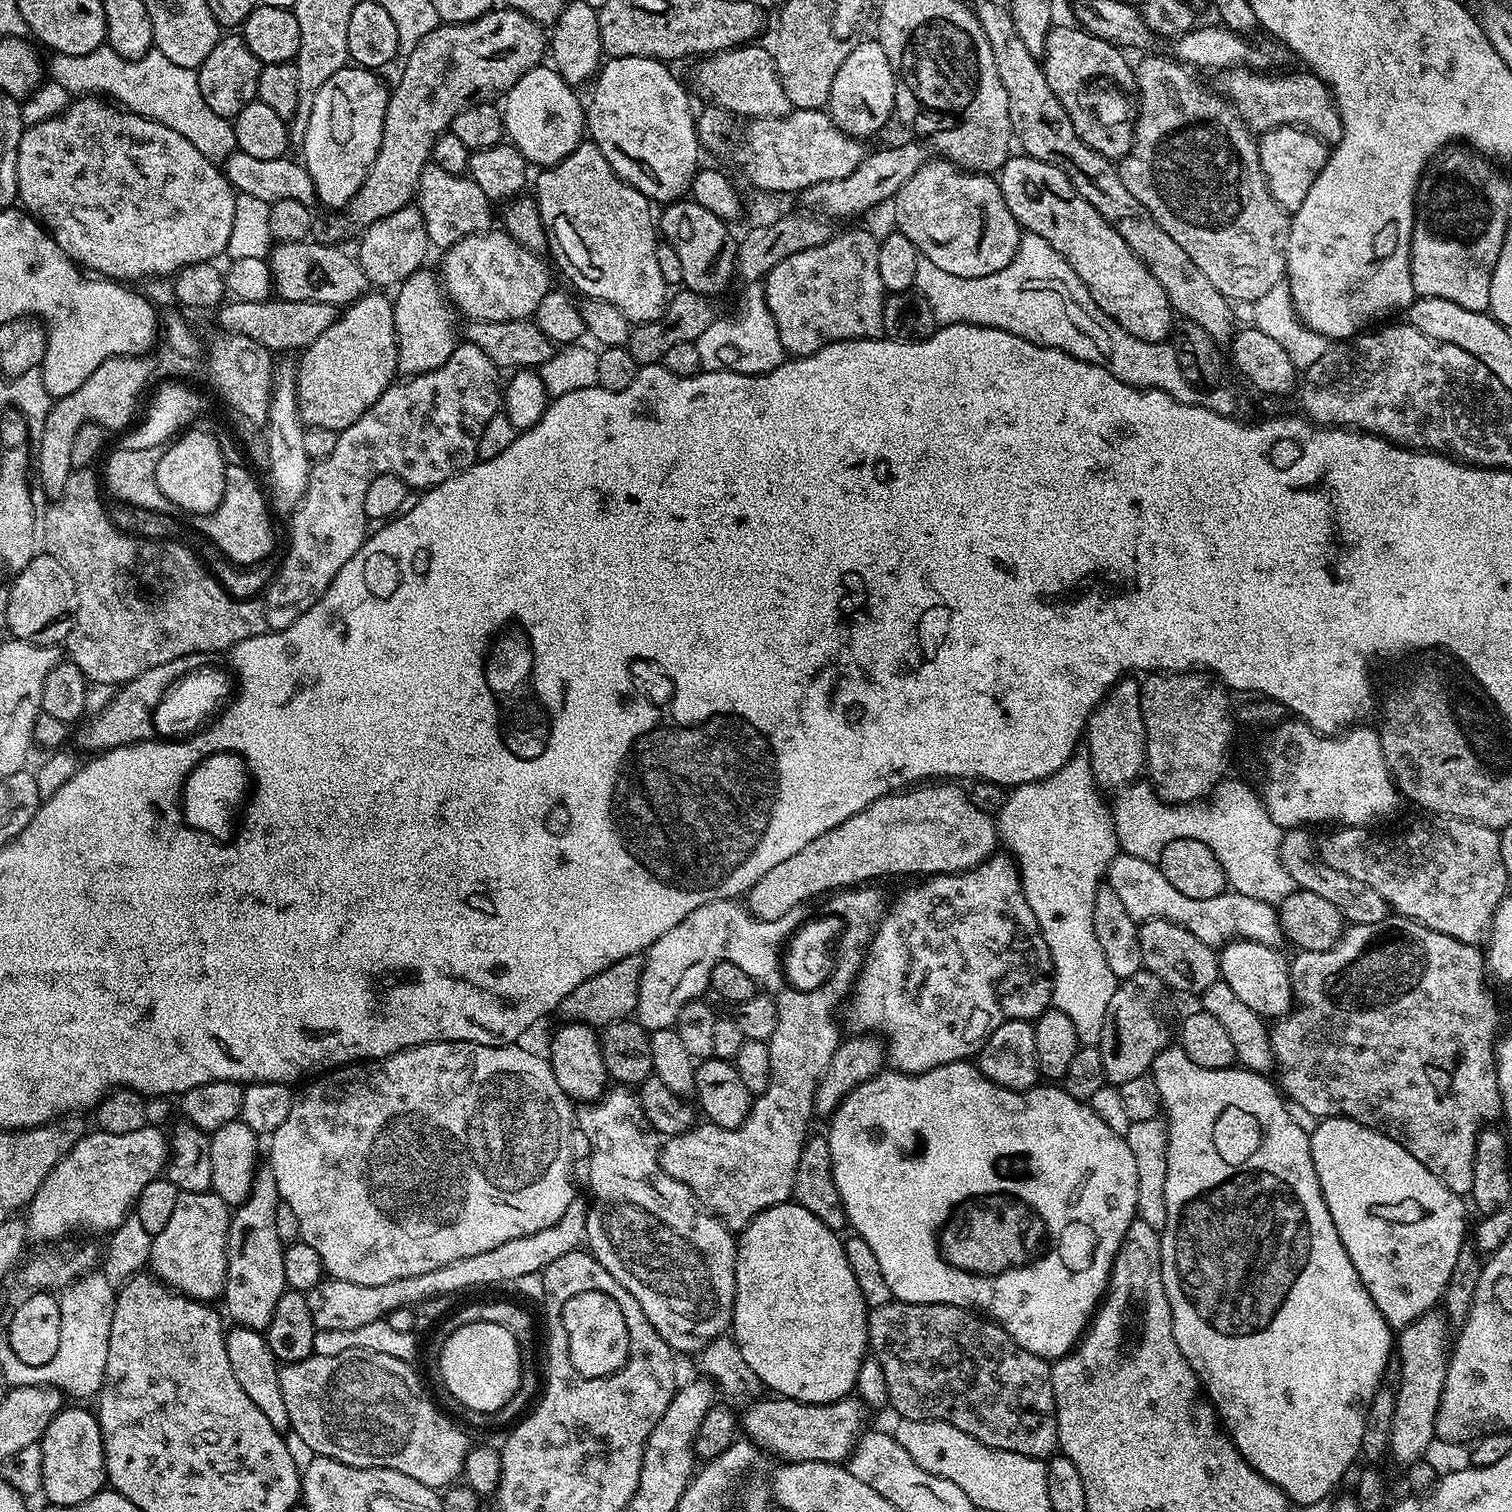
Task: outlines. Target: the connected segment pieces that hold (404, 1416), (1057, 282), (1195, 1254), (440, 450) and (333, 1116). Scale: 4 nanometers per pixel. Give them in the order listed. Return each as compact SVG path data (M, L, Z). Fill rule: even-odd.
M342 1350L342 1354L326 1354L325 1356L317 1356L315 1354L306 1357L304 1360L299 1360L293 1364L284 1364L280 1368L280 1385L282 1386L282 1399L286 1401L286 1414L288 1415L288 1422L291 1431L298 1434L298 1438L302 1438L302 1442L306 1442L306 1446L310 1446L310 1450L317 1456L325 1456L326 1458L334 1458L338 1462L343 1464L349 1464L351 1468L385 1468L386 1470L394 1470L398 1474L408 1475L410 1478L416 1478L418 1482L425 1483L426 1486L435 1488L437 1490L443 1489L445 1486L451 1485L453 1482L459 1481L461 1479L464 1470L464 1459L468 1453L470 1447L470 1441L464 1437L464 1432L459 1428L456 1423L453 1422L433 1401L430 1399L428 1401L428 1396L424 1393L424 1388L420 1385L420 1380L416 1377L416 1372L412 1369L413 1365L409 1361L403 1360L402 1358L390 1358L390 1354L378 1354L378 1350Z
M1024 232L1021 235L1020 245L1014 254L1012 264L1006 266L1006 270L998 270L998 274L986 274L978 278L958 278L946 274L946 270L934 266L930 258L920 255L915 291L919 292L922 298L926 298L926 302L930 302L930 310L934 310L937 325L977 324L1006 330L1043 348L1057 348L1074 358L1086 361L1087 364L1102 366L1110 370L1114 378L1135 388L1157 388L1183 404L1204 404L1207 401L1205 396L1207 393L1190 383L1182 374L1182 366L1178 366L1178 358L1171 343L1146 342L1122 330L1122 326L1118 326L1118 322L1114 322L1114 318L1106 315L1094 302L1094 298L1090 298L1082 278L1078 278L1078 274L1070 270L1062 254L1058 254L1058 250L1054 250L1054 246L1046 242L1046 238L1038 238L1038 234L1033 232Z
M1166 1046L1156 1057L1150 1069L1155 1085L1158 1088L1163 1115L1168 1125L1168 1149L1166 1150L1166 1226L1160 1232L1160 1249L1162 1250L1162 1286L1166 1290L1166 1298L1170 1302L1172 1311L1172 1329L1174 1330L1174 1342L1178 1342L1178 1350L1182 1350L1182 1358L1194 1370L1194 1374L1200 1380L1200 1387L1209 1404L1216 1410L1216 1415L1225 1433L1234 1442L1234 1446L1242 1454L1242 1458L1262 1478L1266 1478L1284 1491L1285 1496L1293 1505L1313 1504L1319 1500L1328 1500L1332 1495L1332 1487L1343 1481L1346 1470L1361 1455L1360 1431L1364 1428L1366 1410L1372 1404L1372 1398L1381 1387L1380 1379L1388 1368L1388 1359L1394 1356L1394 1332L1382 1318L1378 1306L1374 1306L1374 1298L1362 1286L1362 1278L1358 1278L1358 1270L1354 1270L1354 1262L1350 1262L1350 1254L1346 1254L1346 1246L1342 1246L1342 1238L1338 1238L1338 1230L1334 1226L1334 1218L1330 1218L1330 1210L1324 1201L1322 1186L1318 1182L1318 1174L1314 1170L1314 1158L1310 1154L1310 1136L1304 1128L1288 1113L1289 1105L1282 1099L1282 1093L1275 1083L1268 1081L1267 1075L1259 1072L1251 1072L1249 1068L1233 1066L1231 1068L1203 1068L1198 1062L1190 1062L1186 1054L1179 1046Z
M460 342L450 358L446 358L446 362L438 366L438 370L430 370L421 376L404 378L393 383L392 387L380 395L378 402L374 402L374 406L370 406L370 410L366 410L366 414L358 418L358 422L340 431L334 442L334 450L313 463L306 494L291 513L292 529L288 532L288 553L280 568L278 564L262 596L269 629L281 632L286 630L286 626L302 618L302 614L306 614L306 610L310 610L310 606L314 606L314 602L318 602L318 598L326 594L338 570L342 570L342 566L346 566L346 562L350 562L350 558L358 554L370 528L370 521L364 515L364 503L366 489L370 487L370 482L374 482L374 478L392 472L409 489L427 490L446 482L451 476L465 472L472 464L477 463L478 438L482 438L482 429L501 408L501 369L490 362L490 358L486 358L486 354L478 350L478 346Z
M459 1040L459 1041L458 1041L458 1042L434 1042L434 1043L433 1043L433 1044L423 1044L423 1045L422 1045L422 1046L414 1046L414 1047L413 1047L413 1048L407 1048L407 1049L406 1049L406 1050L402 1050L402 1051L401 1051L401 1052L395 1052L395 1054L394 1054L394 1055L393 1055L393 1056L387 1056L387 1058L385 1058L385 1059L384 1059L384 1060L365 1060L365 1061L363 1061L363 1062L357 1062L357 1063L354 1063L354 1064L346 1064L346 1065L344 1065L344 1067L343 1067L343 1068L334 1068L334 1069L331 1069L331 1070L329 1070L329 1071L327 1071L327 1072L325 1072L325 1073L323 1073L323 1074L320 1074L320 1075L317 1075L317 1076L316 1076L316 1077L315 1077L315 1078L312 1078L312 1079L309 1079L309 1080L308 1080L308 1081L307 1081L307 1083L305 1083L305 1084L304 1084L304 1085L303 1085L303 1087L304 1087L304 1086L305 1086L305 1088L304 1088L304 1089L302 1089L302 1090L301 1090L301 1092L298 1092L298 1095L297 1095L297 1096L296 1096L296 1097L295 1097L295 1099L293 1099L293 1101L292 1101L292 1105L291 1105L291 1106L290 1106L290 1115L289 1115L289 1116L287 1116L287 1118L286 1118L286 1122L282 1122L282 1126L278 1126L278 1130L274 1130L274 1131L273 1131L273 1132L272 1132L272 1134L271 1134L271 1137L270 1137L270 1139L269 1139L269 1140L268 1140L268 1141L267 1141L267 1144L266 1144L266 1156L267 1156L267 1152L268 1152L268 1160L266 1160L266 1164L267 1164L267 1167L269 1167L269 1168L271 1168L271 1169L272 1169L272 1173L273 1173L273 1174L274 1174L274 1182L278 1182L278 1194L279 1194L279 1195L280 1195L280 1198L281 1198L281 1201L282 1201L282 1202L283 1202L283 1203L284 1203L284 1204L285 1204L285 1205L286 1205L286 1206L290 1206L290 1210L294 1210L294 1215L295 1215L295 1216L296 1216L296 1217L298 1217L298 1226L299 1226L299 1227L300 1227L300 1240L301 1240L301 1241L303 1241L303 1243L306 1243L306 1244L309 1244L309 1245L310 1245L310 1246L314 1246L314 1251L315 1251L315 1253L317 1253L317 1254L318 1254L318 1258L320 1258L320 1259L321 1259L321 1260L322 1260L322 1266L323 1266L323 1267L324 1267L324 1270L325 1270L325 1273L327 1273L327 1275L328 1275L328 1276L329 1276L329 1277L331 1277L331 1279L333 1279L333 1280L345 1280L345 1281L346 1281L346 1282L354 1282L354 1283L355 1283L355 1284L357 1284L357 1285L358 1285L358 1286L382 1286L382 1282L394 1282L394 1278L410 1278L410 1277L411 1277L411 1276L413 1276L413 1275L414 1275L414 1274L430 1274L430 1270L438 1270L438 1269L439 1269L439 1268L441 1268L441 1267L442 1267L442 1266L450 1266L450 1262L458 1262L458 1260L459 1260L459 1259L460 1259L460 1258L470 1258L470 1257L471 1257L471 1256L473 1256L473 1255L474 1255L474 1254L486 1254L486 1250L494 1250L494 1246L502 1246L502 1242L510 1242L510 1240L511 1240L511 1239L512 1239L512 1238L522 1238L522 1237L523 1237L523 1236L525 1236L525 1235L526 1235L526 1234L538 1234L538 1230L546 1230L546 1228L547 1228L547 1227L548 1227L548 1226L554 1226L554 1225L555 1225L555 1224L556 1224L556 1223L557 1223L557 1222L558 1222L558 1218L562 1218L562 1214L566 1214L566 1206L570 1206L570 1202L571 1202L571 1201L572 1201L572 1199L574 1199L574 1192L572 1192L572 1132L573 1132L573 1136L574 1136L574 1104L573 1104L573 1101L571 1101L571 1100L569 1100L569 1098L568 1098L568 1096L567 1096L567 1095L566 1095L566 1094L565 1094L565 1092L564 1092L564 1091L563 1091L563 1090L562 1090L562 1086L558 1086L558 1078L554 1078L554 1070L553 1070L553 1069L552 1069L552 1067L550 1067L550 1066L549 1066L549 1064L548 1064L548 1062L547 1062L547 1059L545 1059L545 1057L544 1057L544 1056L543 1056L543 1055L541 1055L541 1053L540 1053L540 1056L539 1056L539 1054L538 1054L538 1053L536 1053L536 1052L531 1052L531 1050L530 1050L530 1049L528 1049L528 1048L520 1048L520 1047L524 1047L524 1046L517 1046L517 1045L516 1045L516 1044L503 1044L503 1045L502 1045L502 1046L482 1046L482 1045L481 1045L481 1044L475 1044L475 1043L474 1043L474 1042L462 1042L462 1041L461 1041L461 1040Z

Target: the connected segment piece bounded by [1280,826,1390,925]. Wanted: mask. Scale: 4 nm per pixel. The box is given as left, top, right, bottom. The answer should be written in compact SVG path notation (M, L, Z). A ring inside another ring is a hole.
M1307 827L1289 828L1283 833L1280 844L1280 856L1282 866L1296 883L1297 889L1310 894L1318 894L1321 898L1327 898L1329 902L1334 902L1338 906L1340 913L1344 915L1345 921L1349 925L1353 924L1373 924L1387 920L1390 909L1387 902L1382 898L1382 894L1374 894L1370 886L1362 886L1362 882L1354 882L1342 870L1334 870L1320 856L1317 845Z

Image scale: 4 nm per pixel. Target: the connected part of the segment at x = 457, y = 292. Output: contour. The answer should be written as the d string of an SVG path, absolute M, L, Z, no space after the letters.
M503 230L467 236L443 256L444 261L438 267L442 287L455 311L468 320L527 320L535 317L542 298L550 290L548 268L540 261L541 257Z

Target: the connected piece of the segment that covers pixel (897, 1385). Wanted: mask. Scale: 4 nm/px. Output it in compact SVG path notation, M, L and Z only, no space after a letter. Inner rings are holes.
M893 1298L886 1306L869 1311L868 1346L878 1366L882 1366L888 1402L899 1419L945 1420L986 1446L1014 1454L1048 1458L1057 1451L1060 1439L1052 1364L1018 1346L1018 1342L991 1319L949 1304L907 1304Z

